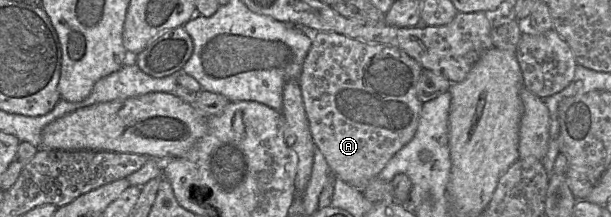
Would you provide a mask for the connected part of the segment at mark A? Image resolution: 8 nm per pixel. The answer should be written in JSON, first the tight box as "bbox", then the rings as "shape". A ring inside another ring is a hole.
{"bbox":[298,32,423,187],"shape":[[[335,32],[312,34],[312,45],[304,60],[298,83],[312,139],[317,149],[324,155],[336,178],[340,178],[353,187],[363,187],[369,180],[377,177],[388,161],[413,138],[418,127],[423,104],[416,94],[416,85],[422,69],[417,61],[402,50],[390,45],[367,43]]]}

